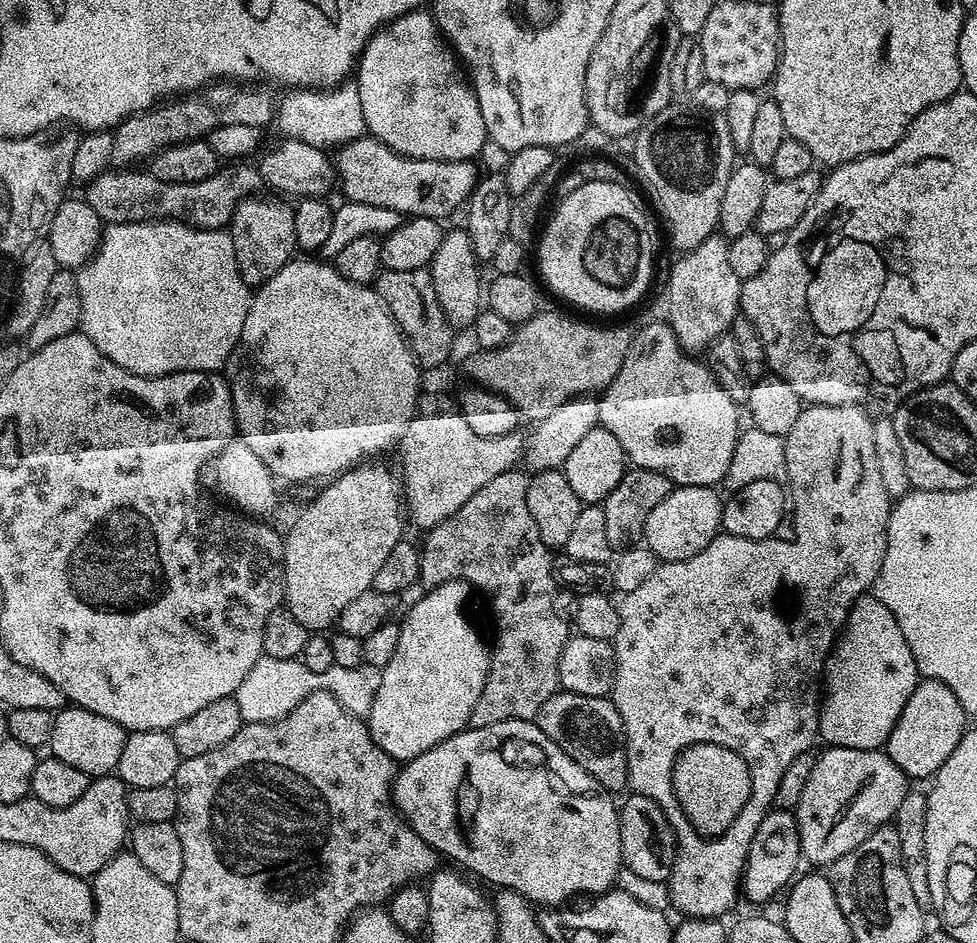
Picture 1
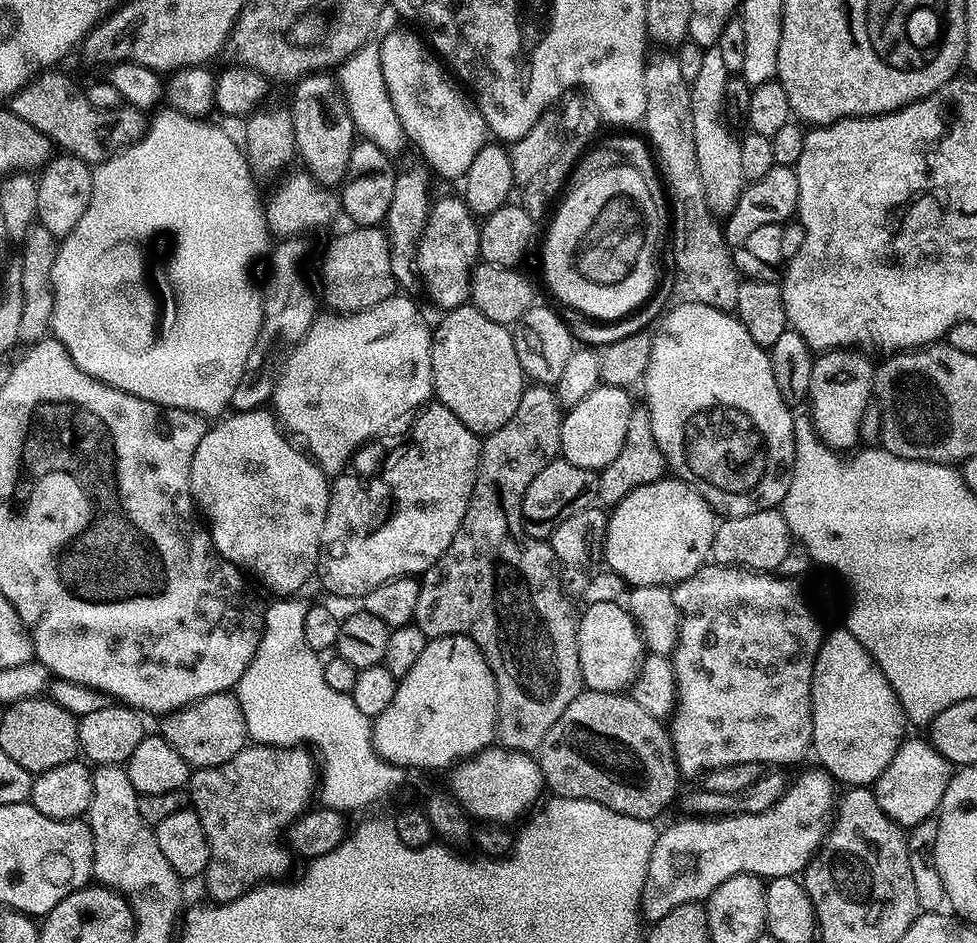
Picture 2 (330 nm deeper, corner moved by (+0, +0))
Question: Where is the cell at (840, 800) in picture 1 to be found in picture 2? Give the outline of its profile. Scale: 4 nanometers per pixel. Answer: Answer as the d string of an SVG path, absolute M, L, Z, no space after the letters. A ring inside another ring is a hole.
M813 766L809 772L802 773L793 784L791 781L785 787L780 800L762 814L695 818L696 820L682 820L678 824L672 824L665 832L663 829L654 842L646 882L640 891L639 907L642 909L643 919L655 922L666 918L666 914L670 914L674 906L707 901L714 889L726 882L726 878L734 878L734 874L739 872L752 872L761 878L796 876L803 873L813 863L834 824L834 813L838 808L836 788L838 789L838 784L831 773L819 766Z

